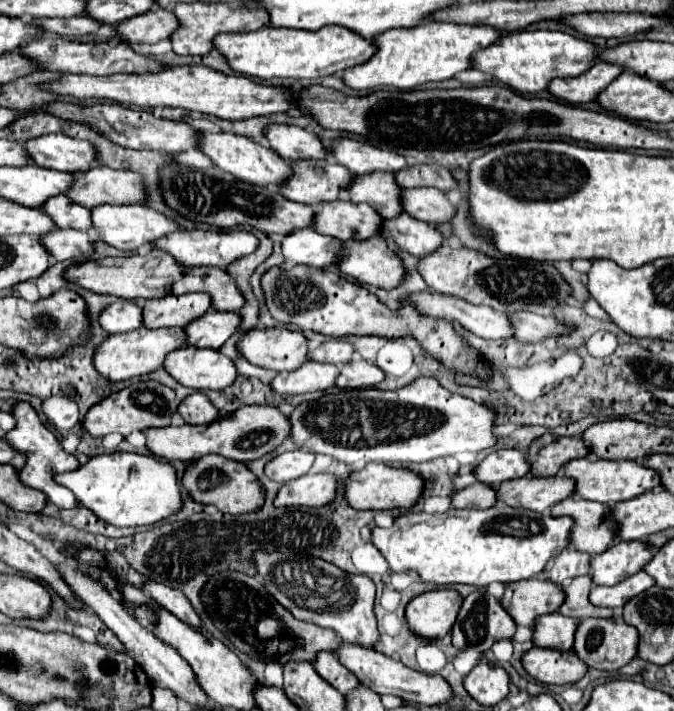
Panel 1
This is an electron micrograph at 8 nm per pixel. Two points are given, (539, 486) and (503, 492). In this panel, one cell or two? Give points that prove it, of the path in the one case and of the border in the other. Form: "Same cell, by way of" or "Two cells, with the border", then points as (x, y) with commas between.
Same cell, by way of (521, 488)

